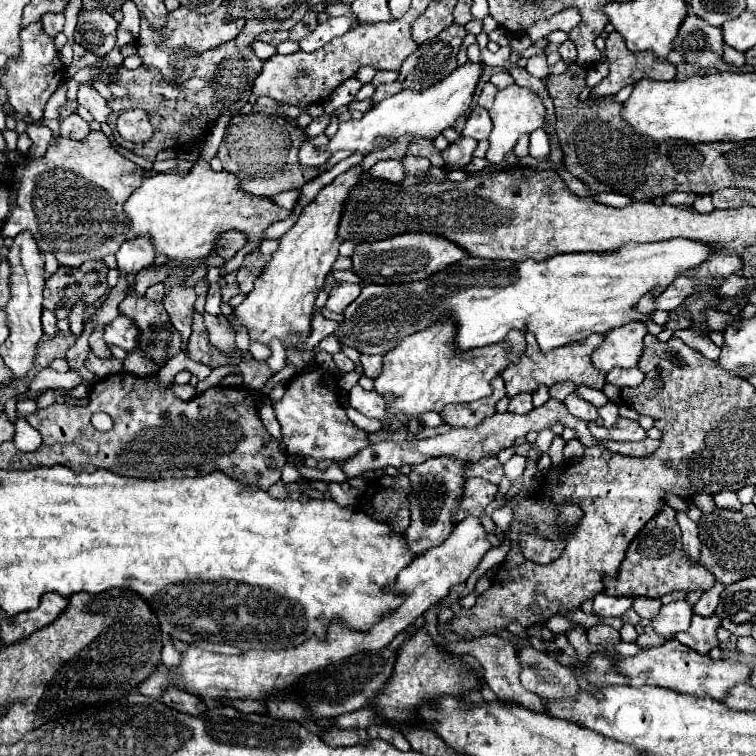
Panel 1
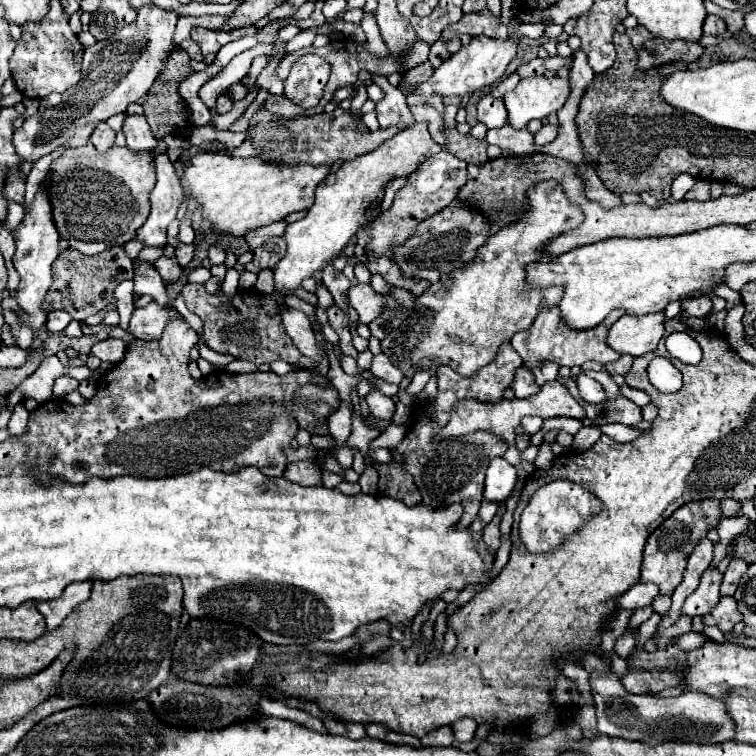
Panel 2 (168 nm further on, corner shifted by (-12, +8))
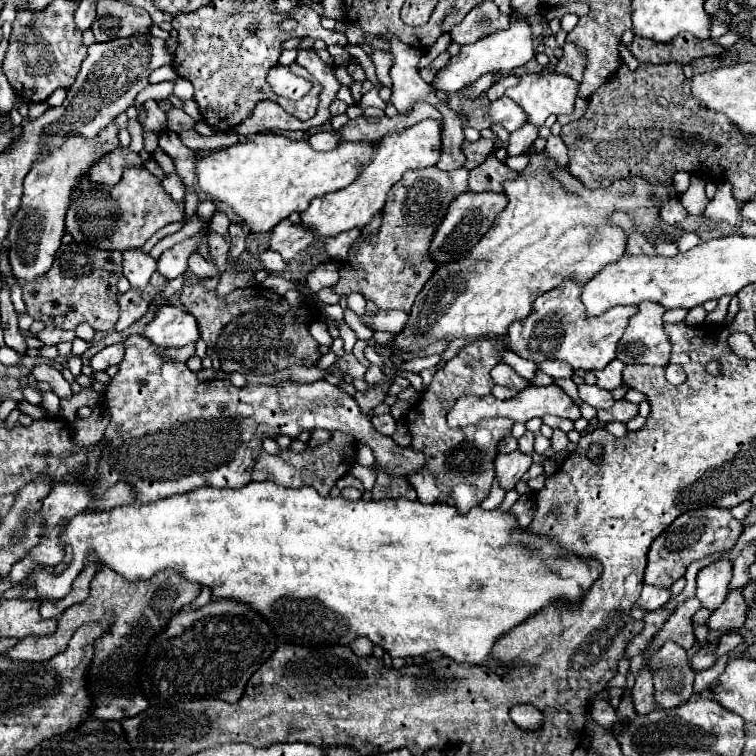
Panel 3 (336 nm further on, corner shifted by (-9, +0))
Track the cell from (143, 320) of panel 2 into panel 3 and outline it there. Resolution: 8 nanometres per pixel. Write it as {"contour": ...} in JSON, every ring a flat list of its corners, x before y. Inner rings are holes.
{"contour":[[163,305,159,307,155,319,145,327,145,337,157,345,185,347,199,341,199,329,191,313,173,305]]}

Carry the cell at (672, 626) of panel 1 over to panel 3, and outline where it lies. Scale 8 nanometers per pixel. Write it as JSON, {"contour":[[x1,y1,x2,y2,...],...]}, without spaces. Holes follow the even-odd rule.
{"contour":[[721,559,703,567,697,575,697,599,703,607,715,611,729,593,729,581,733,577,733,561]]}

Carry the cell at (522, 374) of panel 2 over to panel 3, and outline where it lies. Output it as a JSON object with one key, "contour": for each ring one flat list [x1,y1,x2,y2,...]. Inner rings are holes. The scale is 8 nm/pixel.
{"contour":[[501,363,501,365,495,365,493,371,491,371,491,377,497,385,503,385,503,387,509,387,509,389,515,389,515,391,523,391,529,381,523,379,521,375,517,375,509,365]]}

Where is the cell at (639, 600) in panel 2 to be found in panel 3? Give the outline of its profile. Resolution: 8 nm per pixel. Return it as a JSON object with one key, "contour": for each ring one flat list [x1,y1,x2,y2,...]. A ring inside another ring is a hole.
{"contour":[[643,585,641,597,639,597,639,605,645,607,647,611,655,611,659,607,663,607,667,601,671,599,671,589,663,589,663,587,655,587,655,585]]}

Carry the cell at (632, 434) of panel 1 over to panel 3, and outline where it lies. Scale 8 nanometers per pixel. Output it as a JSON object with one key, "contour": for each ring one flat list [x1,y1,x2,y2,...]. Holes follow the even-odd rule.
{"contour":[[619,399,615,401,615,405,607,411,597,411,597,419,601,423,611,423,611,421,621,421,627,423,629,419,633,419,639,413,639,405,629,403,627,399]]}

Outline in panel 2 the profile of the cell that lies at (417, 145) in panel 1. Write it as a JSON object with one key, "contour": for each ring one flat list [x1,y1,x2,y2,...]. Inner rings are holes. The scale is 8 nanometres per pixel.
{"contour":[[444,129,444,139,446,143,442,145,442,149,446,149,448,153,460,157,466,163,486,163,486,141,476,141,468,135,460,135,456,129]]}

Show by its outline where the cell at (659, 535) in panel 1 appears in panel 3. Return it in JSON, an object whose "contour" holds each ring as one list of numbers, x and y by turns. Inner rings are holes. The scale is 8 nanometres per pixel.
{"contour":[[705,507,705,509,693,509,683,515,679,515,651,545,649,549,649,561,645,569,645,583,657,585,657,587,671,587,679,577,685,575,685,569,711,553,731,549,739,535,743,531,743,525,731,515,729,509,721,507]]}

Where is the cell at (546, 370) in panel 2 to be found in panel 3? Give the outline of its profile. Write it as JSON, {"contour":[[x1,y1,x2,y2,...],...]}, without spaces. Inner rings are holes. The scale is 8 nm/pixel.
{"contour":[[509,349,501,351,499,355,501,355,501,361,503,361,503,363,509,363,509,367,513,367,521,377,525,377,527,381,533,379,533,375,535,375,535,371,537,371,537,365,535,365,533,361,527,361,527,359,519,357,517,353,513,353,513,351,509,351]]}

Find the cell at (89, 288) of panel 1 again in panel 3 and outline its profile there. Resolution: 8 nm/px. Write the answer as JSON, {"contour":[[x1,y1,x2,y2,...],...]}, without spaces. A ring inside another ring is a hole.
{"contour":[[71,241,69,245,61,245,55,253,55,261,47,273,37,277,35,281,17,279,17,285,23,291,23,301,27,305,27,313,35,321,43,321,45,325,59,329,75,329,81,323,89,323,95,331,111,331,117,323,117,279,121,275,121,253,119,251,103,251,93,245,81,245]]}

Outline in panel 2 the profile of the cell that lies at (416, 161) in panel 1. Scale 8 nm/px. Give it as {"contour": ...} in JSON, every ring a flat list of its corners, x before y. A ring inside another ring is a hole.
{"contour":[[416,123,400,131,392,139,384,141,378,149,352,161,344,161,336,173,326,177,316,187,316,201,308,209,306,217,286,227,284,239,288,243,288,251,274,269,276,291,286,291,290,295,290,291,302,287,304,279,314,277,328,263,332,263,332,259,336,259,348,245,350,237,358,231,358,227,368,223,368,219,364,219,364,213,376,197,382,197,384,185,392,177,404,177,414,173,422,161,426,161,438,151,442,151,442,147,432,139,426,123]]}

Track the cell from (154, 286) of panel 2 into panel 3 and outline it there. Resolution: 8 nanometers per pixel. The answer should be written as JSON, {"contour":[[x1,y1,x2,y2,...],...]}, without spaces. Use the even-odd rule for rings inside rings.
{"contour":[[141,249,123,251,123,275,129,279,131,287,143,289,149,283,155,269,157,261,151,255,143,253]]}

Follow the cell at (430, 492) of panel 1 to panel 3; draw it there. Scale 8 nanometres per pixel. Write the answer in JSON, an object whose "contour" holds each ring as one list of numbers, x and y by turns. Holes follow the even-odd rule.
{"contour":[[477,341,463,347,457,357,441,367,427,391,421,395,421,401,407,411,407,427,413,435,411,447,425,451,427,463,415,475,409,475,409,481,415,485,421,503,445,503,449,497,455,499,459,513,467,513,471,507,479,505,491,491,495,479,493,461,497,457,497,443,511,433,513,421,509,419,483,419,475,425,463,429,451,429,445,421,447,411,461,395,485,396,491,394,493,379,489,371,501,361,499,345,495,341]]}

